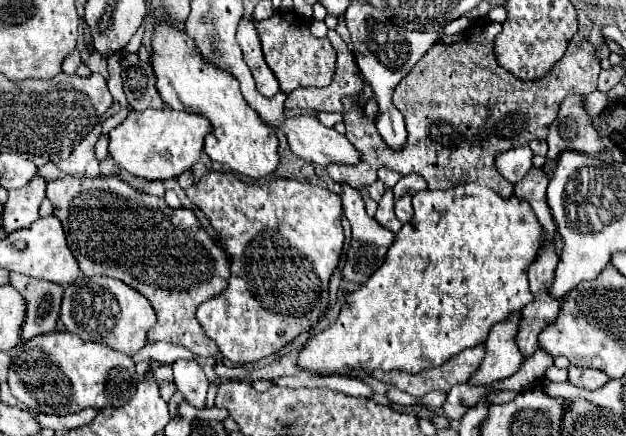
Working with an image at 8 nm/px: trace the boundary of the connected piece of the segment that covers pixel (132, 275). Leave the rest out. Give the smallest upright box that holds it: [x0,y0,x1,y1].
[46,176,230,356]

